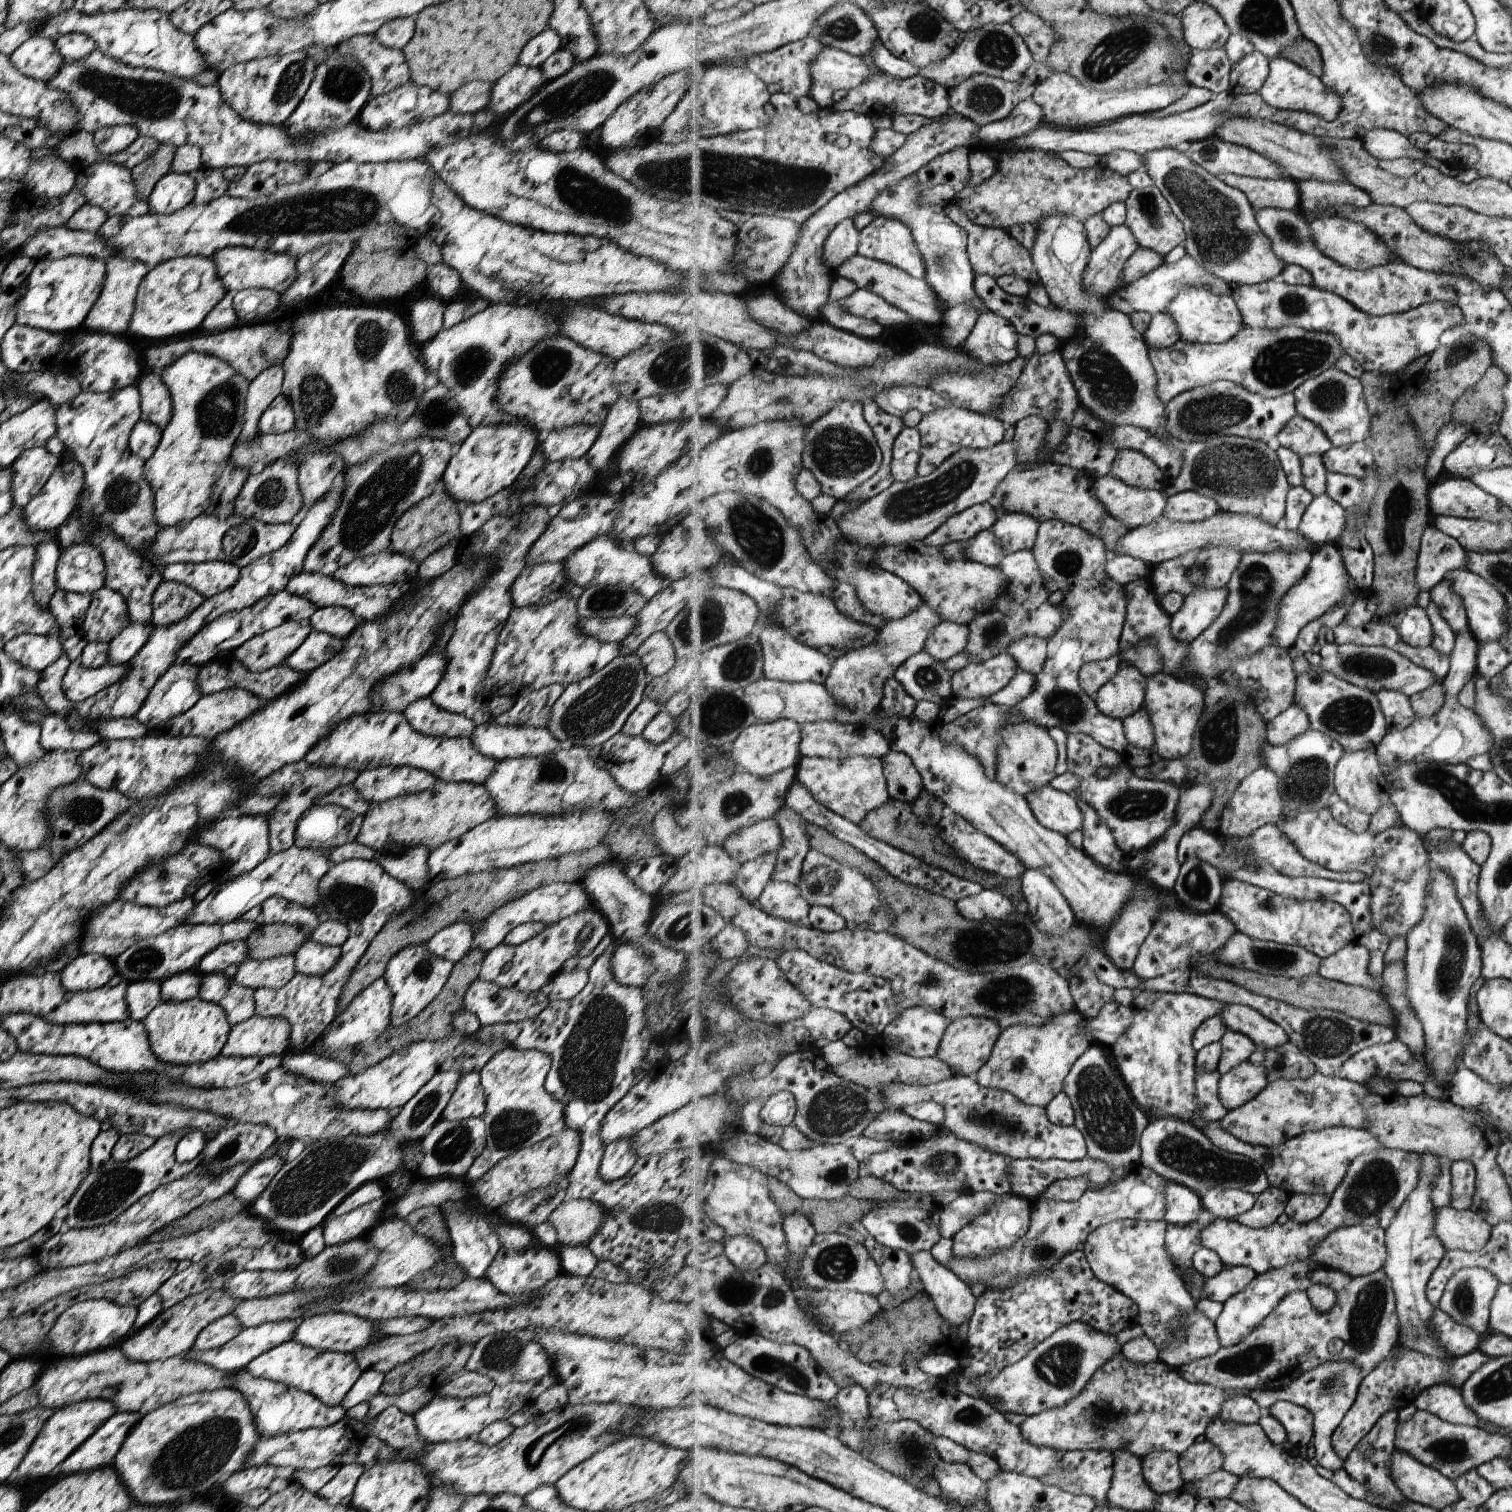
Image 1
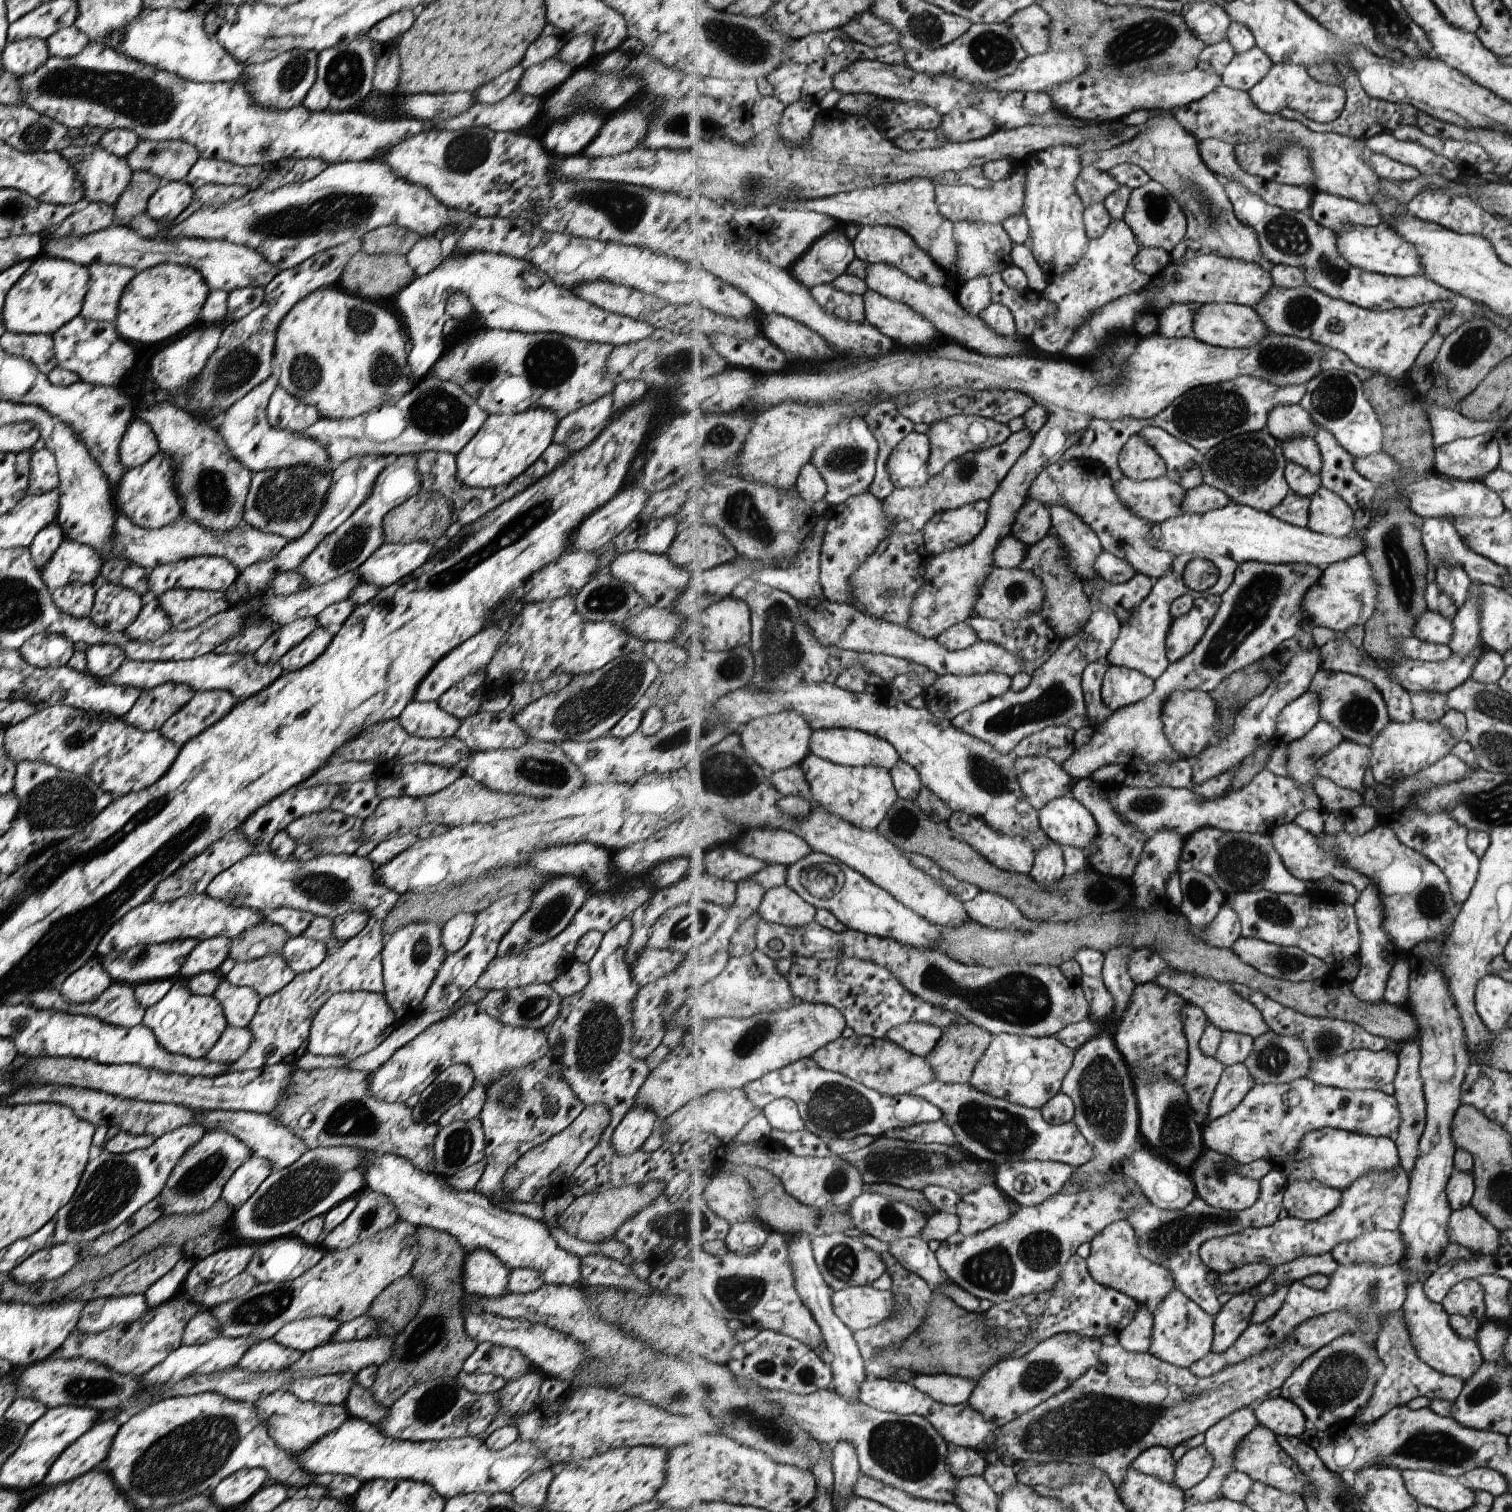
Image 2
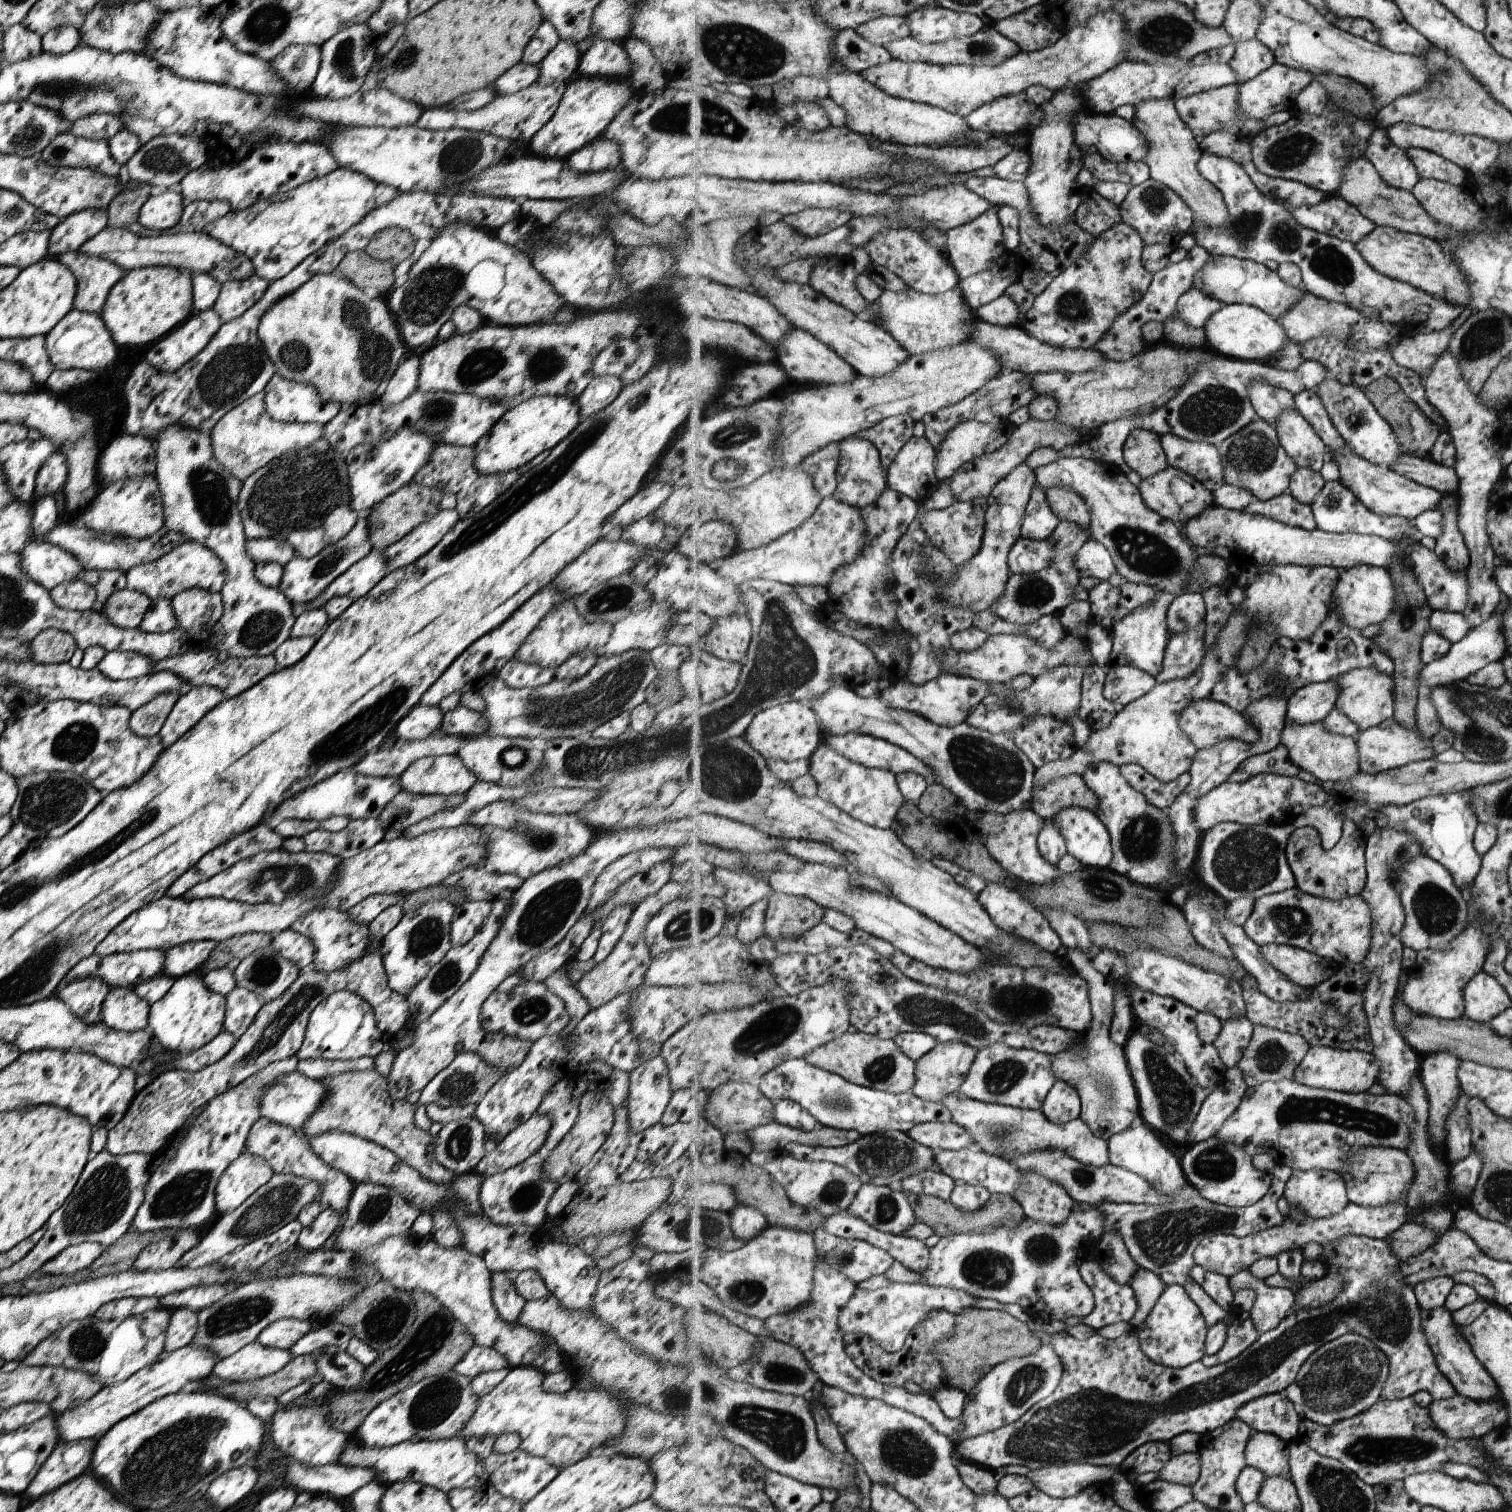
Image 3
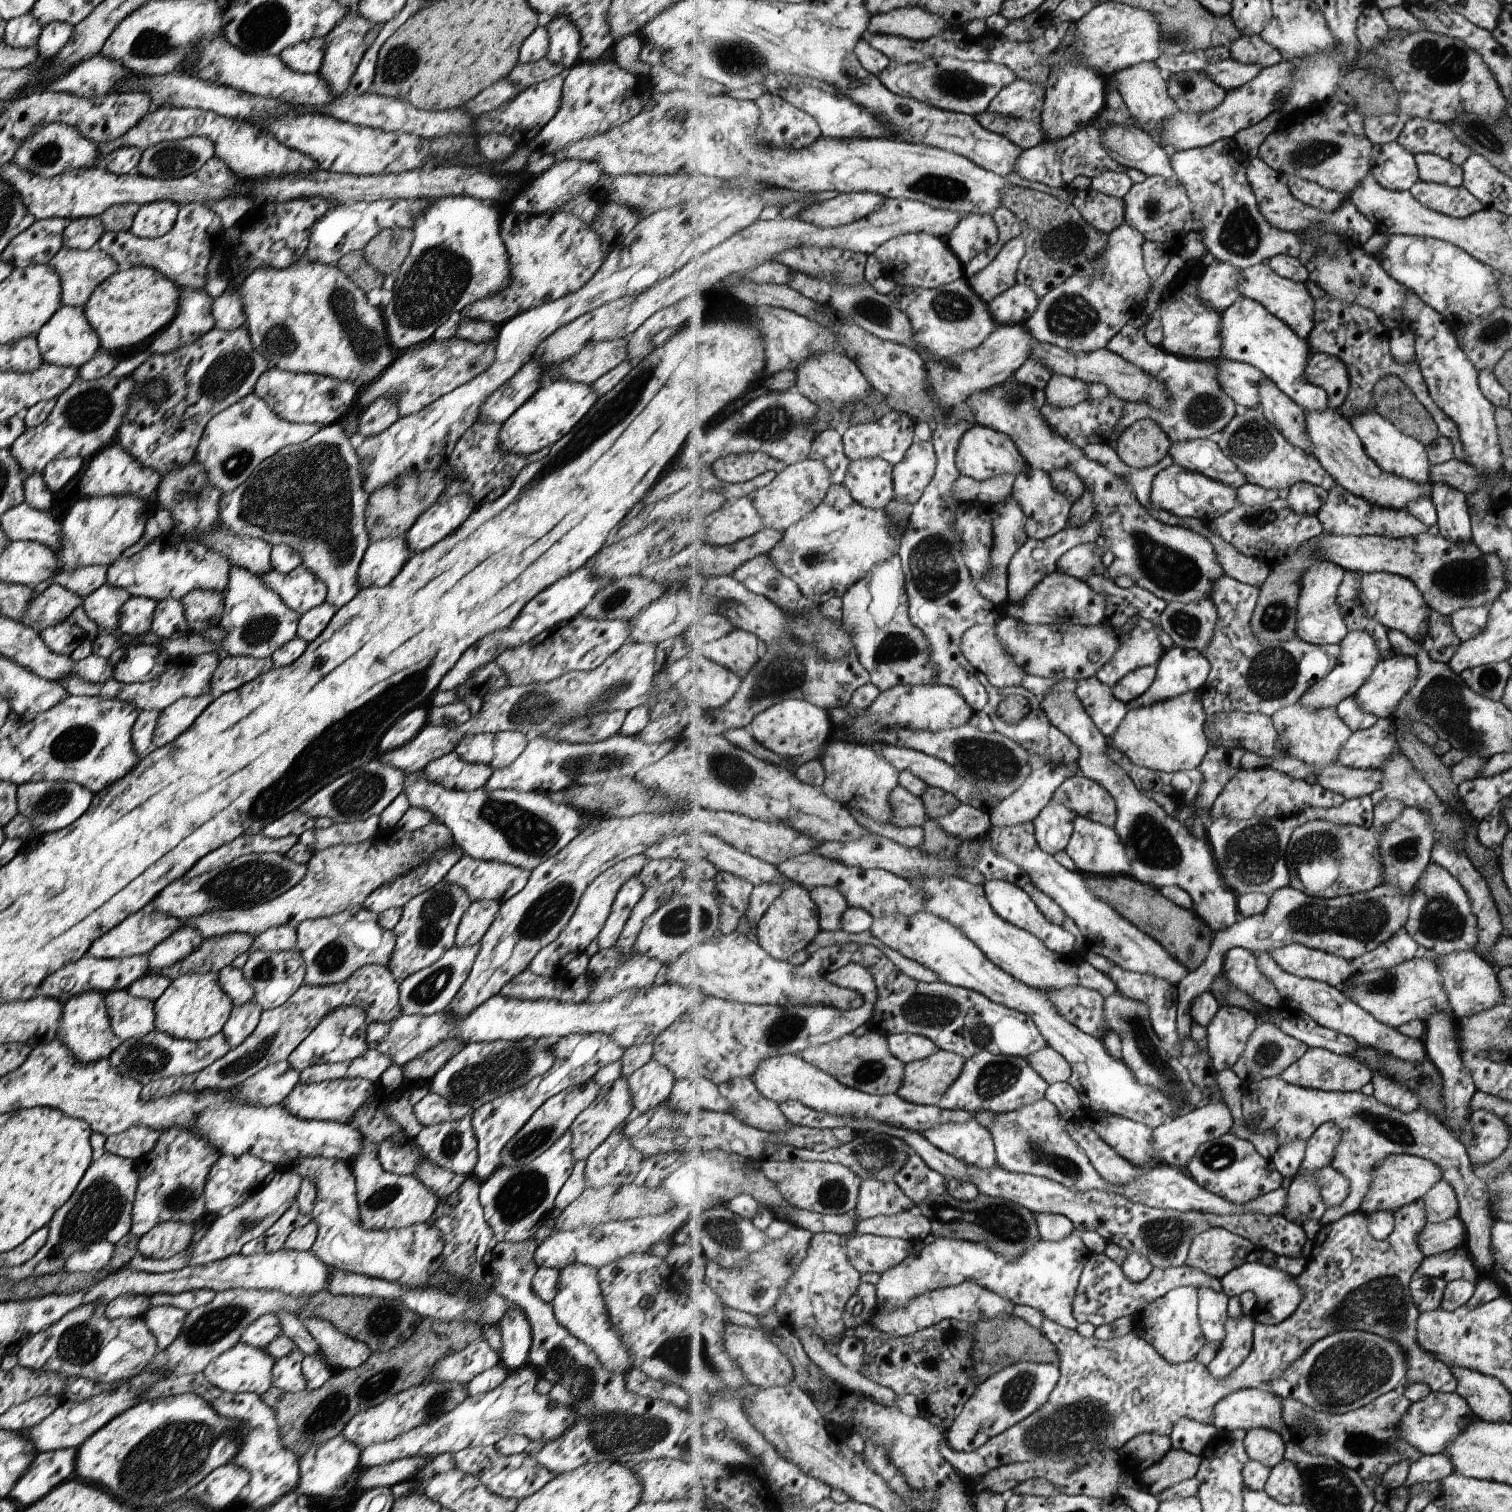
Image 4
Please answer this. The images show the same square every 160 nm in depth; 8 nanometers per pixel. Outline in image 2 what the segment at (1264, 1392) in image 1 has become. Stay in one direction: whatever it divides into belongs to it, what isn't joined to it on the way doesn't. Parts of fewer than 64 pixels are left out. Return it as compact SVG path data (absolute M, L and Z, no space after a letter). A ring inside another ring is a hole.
M1347 1334L1307 1358L1286 1378L1276 1394L1295 1401L1315 1430L1322 1431L1357 1416L1370 1401L1384 1370L1385 1363L1379 1358L1375 1347L1369 1346L1357 1335Z

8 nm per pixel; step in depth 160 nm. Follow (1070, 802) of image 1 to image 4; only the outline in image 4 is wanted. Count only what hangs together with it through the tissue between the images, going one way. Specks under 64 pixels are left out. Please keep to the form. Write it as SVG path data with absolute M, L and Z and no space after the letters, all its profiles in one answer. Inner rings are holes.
M1077 815L1074 820L1074 833L1065 850L1074 861L1076 870L1082 875L1128 875L1131 870L1131 859L1126 846L1115 827L1104 825L1092 818Z

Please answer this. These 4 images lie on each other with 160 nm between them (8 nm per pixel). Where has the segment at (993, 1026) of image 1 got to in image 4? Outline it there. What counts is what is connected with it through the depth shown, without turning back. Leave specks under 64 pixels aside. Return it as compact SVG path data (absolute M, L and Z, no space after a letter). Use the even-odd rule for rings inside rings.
M939 1049L930 1057L906 1063L906 1080L899 1096L920 1105L938 1105L950 1086L962 1076L966 1058Z

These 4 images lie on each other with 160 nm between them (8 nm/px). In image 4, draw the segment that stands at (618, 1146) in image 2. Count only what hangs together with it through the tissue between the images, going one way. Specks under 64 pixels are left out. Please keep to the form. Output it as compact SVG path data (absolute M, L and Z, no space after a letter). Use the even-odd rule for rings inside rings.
M653 1059L624 1079L631 1097L631 1117L665 1102L675 1081L672 1072Z

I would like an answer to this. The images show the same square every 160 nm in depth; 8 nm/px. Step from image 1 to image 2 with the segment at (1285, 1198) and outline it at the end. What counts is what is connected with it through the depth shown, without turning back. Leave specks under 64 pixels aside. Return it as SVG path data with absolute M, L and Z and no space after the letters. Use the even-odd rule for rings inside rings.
M1273 1170L1261 1180L1260 1185L1258 1201L1242 1211L1221 1210L1197 1196L1187 1208L1176 1211L1166 1211L1149 1202L1144 1207L1135 1209L1127 1219L1135 1227L1142 1253L1154 1263L1170 1268L1175 1275L1176 1288L1181 1289L1193 1302L1213 1316L1219 1314L1225 1298L1211 1284L1212 1273L1203 1262L1202 1244L1215 1237L1240 1233L1247 1227L1270 1227L1279 1220L1288 1186L1286 1176L1281 1171Z

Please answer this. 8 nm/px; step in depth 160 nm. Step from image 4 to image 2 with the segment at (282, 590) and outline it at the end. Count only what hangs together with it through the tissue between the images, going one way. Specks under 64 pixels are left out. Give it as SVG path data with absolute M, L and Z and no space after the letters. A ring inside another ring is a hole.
M401 454L389 459L377 474L370 494L355 511L297 566L296 572L308 586L321 585L347 572L355 571L375 550L384 543L383 518L405 500L420 492L420 481L416 472L417 454Z

